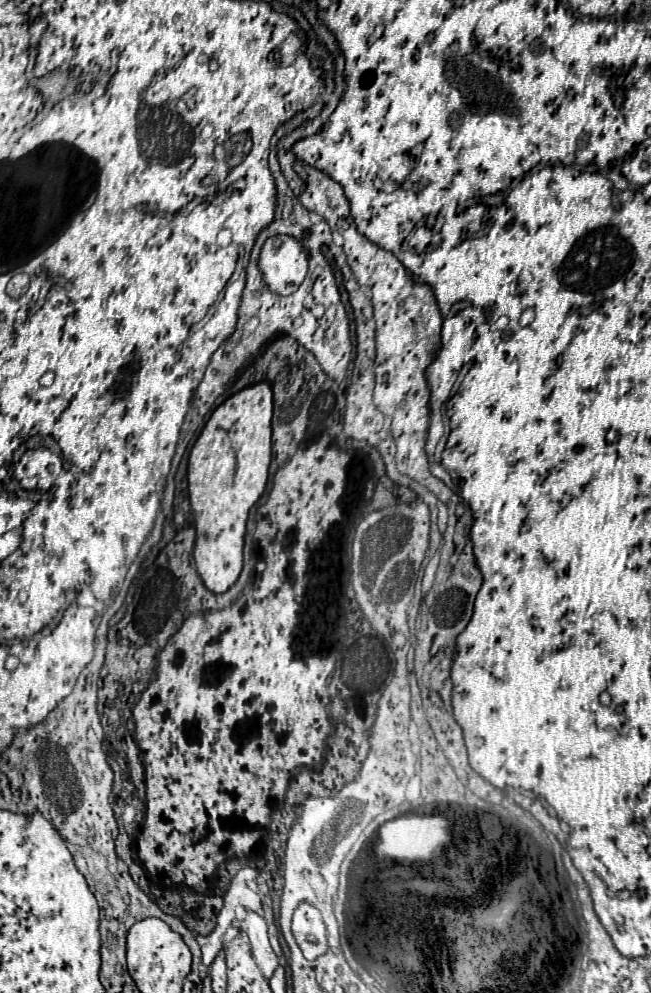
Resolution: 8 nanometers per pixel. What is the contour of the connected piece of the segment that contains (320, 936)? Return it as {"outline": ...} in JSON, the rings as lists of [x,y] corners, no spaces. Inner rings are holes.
{"outline":[[[301,903],[295,909],[293,935],[299,943],[305,959],[309,959],[309,961],[325,955],[329,949],[327,929],[325,929],[325,923],[321,919],[321,913],[309,903]]]}

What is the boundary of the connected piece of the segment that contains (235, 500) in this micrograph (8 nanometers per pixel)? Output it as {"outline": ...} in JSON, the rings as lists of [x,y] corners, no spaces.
{"outline":[[[257,383],[219,405],[189,453],[187,481],[195,513],[195,563],[211,593],[225,593],[243,569],[243,543],[249,509],[265,493],[271,463],[273,395],[267,383]]]}

